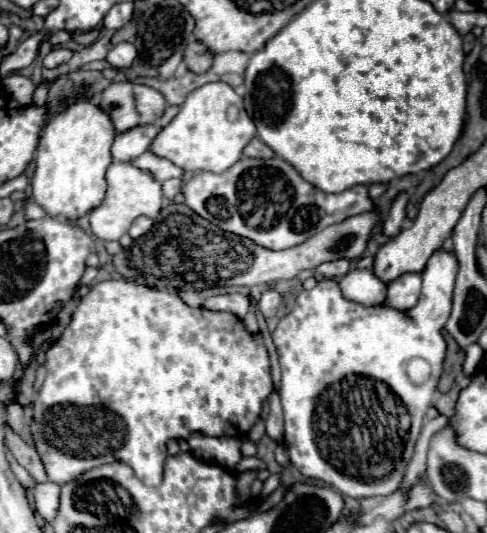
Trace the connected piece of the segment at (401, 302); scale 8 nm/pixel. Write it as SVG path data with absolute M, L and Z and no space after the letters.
M405 273L401 279L395 279L387 285L387 305L407 311L411 309L421 293L421 273Z

